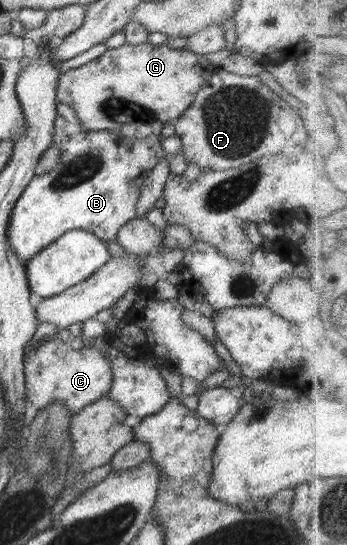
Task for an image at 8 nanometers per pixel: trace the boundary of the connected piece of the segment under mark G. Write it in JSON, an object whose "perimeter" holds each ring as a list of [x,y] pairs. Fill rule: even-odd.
{"perimeter":[[[148,41],[139,45],[131,45],[124,43],[116,49],[107,49],[100,57],[80,66],[76,69],[70,69],[64,73],[60,73],[57,82],[57,102],[68,105],[74,109],[76,116],[79,118],[79,123],[83,129],[88,130],[109,130],[110,132],[119,132],[128,138],[134,140],[135,138],[148,138],[155,133],[160,133],[163,124],[173,122],[192,104],[196,93],[205,85],[209,75],[212,75],[218,70],[221,70],[215,64],[212,64],[205,55],[190,52],[186,48],[184,50],[172,49],[165,44],[150,44]]]}

